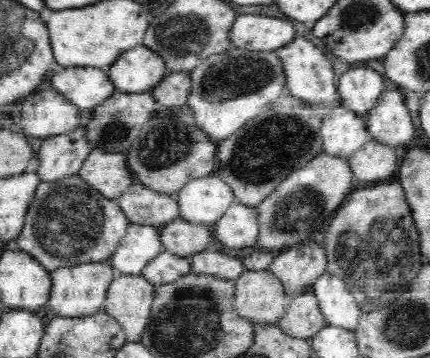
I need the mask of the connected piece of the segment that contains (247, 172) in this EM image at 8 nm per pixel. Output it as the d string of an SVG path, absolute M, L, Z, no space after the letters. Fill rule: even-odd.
M288 94L282 95L272 102L270 111L256 115L248 125L244 125L236 135L226 137L215 149L214 174L222 178L226 185L234 192L235 202L248 207L258 207L271 192L278 187L278 183L314 157L322 153L323 139L321 136L321 118L316 108L310 107L306 101Z

